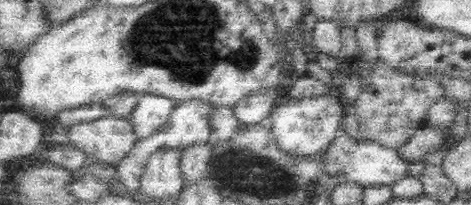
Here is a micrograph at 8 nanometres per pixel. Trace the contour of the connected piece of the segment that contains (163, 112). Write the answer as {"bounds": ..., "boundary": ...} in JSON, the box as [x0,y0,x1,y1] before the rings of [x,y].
{"bounds":[123,94,176,138],"boundary":[[[139,94],[135,107],[123,117],[126,119],[131,136],[136,138],[151,135],[159,125],[166,121],[176,101],[157,94]]]}

